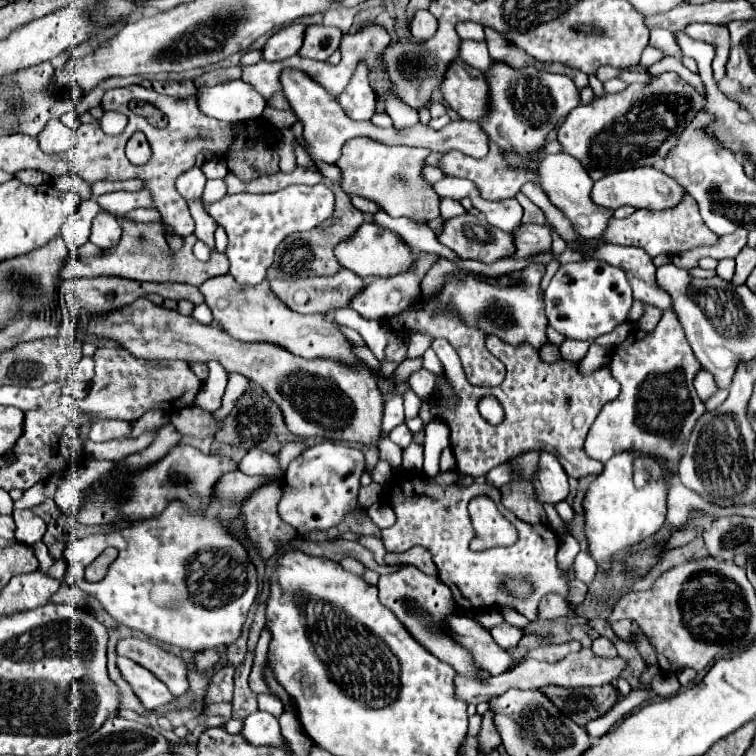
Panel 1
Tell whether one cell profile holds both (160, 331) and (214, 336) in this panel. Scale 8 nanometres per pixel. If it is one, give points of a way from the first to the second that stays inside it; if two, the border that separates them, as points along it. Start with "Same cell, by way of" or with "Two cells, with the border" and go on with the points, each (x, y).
Same cell, by way of (186, 337)

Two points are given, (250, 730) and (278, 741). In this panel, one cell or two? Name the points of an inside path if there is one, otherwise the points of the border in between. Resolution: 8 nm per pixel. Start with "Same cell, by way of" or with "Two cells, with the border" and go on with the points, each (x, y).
Same cell, by way of (264, 736)

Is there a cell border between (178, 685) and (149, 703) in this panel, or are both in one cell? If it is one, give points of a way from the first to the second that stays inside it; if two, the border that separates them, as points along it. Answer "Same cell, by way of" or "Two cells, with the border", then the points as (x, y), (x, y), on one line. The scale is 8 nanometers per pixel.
Two cells, with the border (117, 656), (129, 657), (132, 661), (136, 661), (136, 663), (151, 671), (162, 683), (166, 684), (170, 693), (177, 698)

